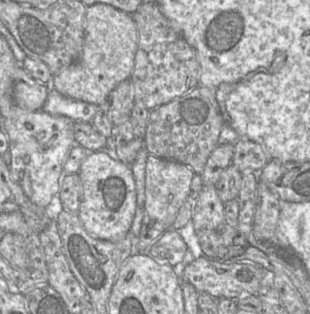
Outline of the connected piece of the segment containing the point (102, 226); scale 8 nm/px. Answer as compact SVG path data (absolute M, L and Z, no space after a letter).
M102 151L89 152L78 172L82 201L78 216L88 234L97 239L117 242L126 237L135 216L136 188L130 165L112 159Z

